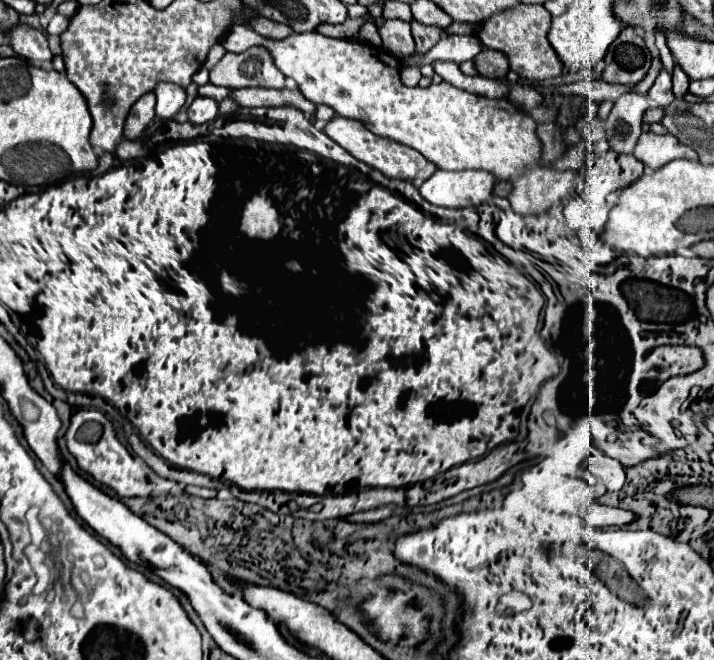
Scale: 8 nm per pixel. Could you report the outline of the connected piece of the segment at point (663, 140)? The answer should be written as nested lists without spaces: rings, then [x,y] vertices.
[[[652,131],[642,133],[638,139],[638,145],[634,149],[634,157],[640,159],[644,165],[652,167],[652,169],[660,169],[666,163],[674,161],[674,159],[698,159],[698,153],[684,145],[678,143],[678,139],[670,133],[666,135],[656,135]]]

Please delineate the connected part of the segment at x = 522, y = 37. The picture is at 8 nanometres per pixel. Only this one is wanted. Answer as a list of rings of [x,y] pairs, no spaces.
[[[524,5],[516,7],[516,11],[504,11],[488,19],[488,23],[480,25],[478,39],[488,47],[506,53],[510,61],[510,69],[516,71],[524,79],[552,79],[564,75],[564,63],[558,59],[556,51],[546,39],[550,27],[550,13],[542,5]]]

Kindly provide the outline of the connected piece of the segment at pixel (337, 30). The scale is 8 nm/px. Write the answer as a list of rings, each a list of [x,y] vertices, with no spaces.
[[[346,19],[340,25],[318,25],[318,33],[326,35],[326,37],[338,37],[338,39],[350,39],[356,41],[358,39],[358,29],[360,29],[362,21],[360,19]]]

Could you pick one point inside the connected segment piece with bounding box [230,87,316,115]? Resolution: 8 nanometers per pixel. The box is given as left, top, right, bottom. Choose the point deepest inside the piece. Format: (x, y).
(292, 97)

